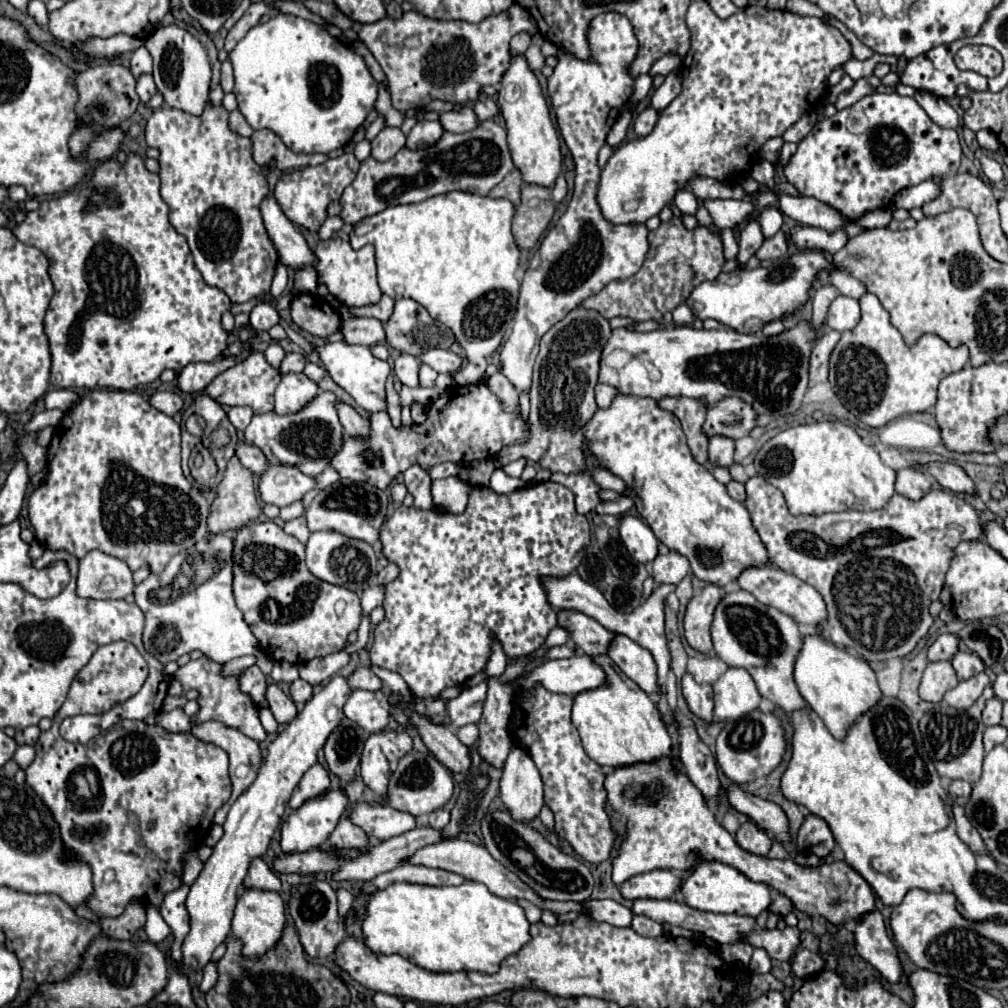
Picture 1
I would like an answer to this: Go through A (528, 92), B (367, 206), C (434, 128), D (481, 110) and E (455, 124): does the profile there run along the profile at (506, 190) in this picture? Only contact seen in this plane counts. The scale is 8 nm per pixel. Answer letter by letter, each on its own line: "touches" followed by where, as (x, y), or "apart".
A: touches (521, 173)
B: touches (501, 180)
C: apart
D: apart
E: apart

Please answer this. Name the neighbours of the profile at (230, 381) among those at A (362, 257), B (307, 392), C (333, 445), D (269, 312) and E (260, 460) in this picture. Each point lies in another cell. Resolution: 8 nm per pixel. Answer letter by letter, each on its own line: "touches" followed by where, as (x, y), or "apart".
A: apart
B: touches (274, 392)
C: touches (265, 412)
D: apart
E: apart

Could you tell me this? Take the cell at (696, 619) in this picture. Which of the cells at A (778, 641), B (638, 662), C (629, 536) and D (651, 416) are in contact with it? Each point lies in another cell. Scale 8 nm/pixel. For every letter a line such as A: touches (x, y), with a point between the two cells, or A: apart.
A: touches (712, 619)
B: apart
C: apart
D: touches (714, 584)

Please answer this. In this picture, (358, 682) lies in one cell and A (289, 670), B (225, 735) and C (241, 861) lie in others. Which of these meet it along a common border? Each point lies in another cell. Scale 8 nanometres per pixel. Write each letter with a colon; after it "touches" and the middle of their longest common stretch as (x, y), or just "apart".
A: apart
B: apart
C: touches (349, 684)

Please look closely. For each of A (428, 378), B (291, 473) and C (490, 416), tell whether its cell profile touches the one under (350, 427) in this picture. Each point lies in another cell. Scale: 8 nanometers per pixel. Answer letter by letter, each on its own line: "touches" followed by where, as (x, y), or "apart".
A: apart
B: apart
C: touches (361, 439)

